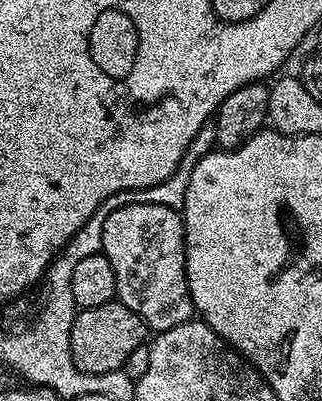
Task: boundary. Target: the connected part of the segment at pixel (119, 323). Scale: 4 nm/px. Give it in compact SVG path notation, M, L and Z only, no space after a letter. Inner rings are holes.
M116 299L103 303L103 307L82 309L73 319L71 327L71 355L84 373L116 373L124 370L127 358L135 347L146 344L145 321L131 307Z

